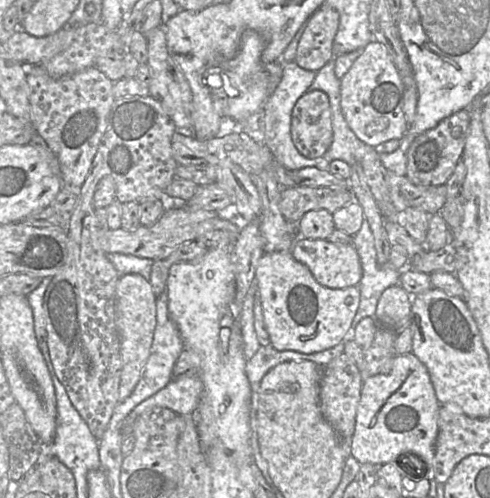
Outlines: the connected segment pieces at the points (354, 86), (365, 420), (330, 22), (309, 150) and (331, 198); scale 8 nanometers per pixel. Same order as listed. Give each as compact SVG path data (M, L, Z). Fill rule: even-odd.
M372 40L363 48L360 56L341 79L340 106L343 117L359 140L376 147L389 140L401 140L405 135L408 124L403 112L403 105L404 84L402 78L386 47L376 40Z
M412 352L396 355L382 373L363 380L350 456L361 465L399 462L405 473L406 456L413 456L416 475L412 477L432 480L440 407L426 366Z
M321 5L307 20L294 62L305 70L320 70L333 59L332 45L339 25L339 14Z
M307 91L296 102L291 117L291 137L306 158L323 156L333 141L332 112L327 94Z
M285 187L281 190L280 211L289 222L299 222L310 210L326 209L333 213L353 201L348 188Z

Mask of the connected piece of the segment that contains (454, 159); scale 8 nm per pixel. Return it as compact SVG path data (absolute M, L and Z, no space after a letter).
M463 109L417 136L407 152L407 178L415 185L445 185L461 160L469 124L469 110Z

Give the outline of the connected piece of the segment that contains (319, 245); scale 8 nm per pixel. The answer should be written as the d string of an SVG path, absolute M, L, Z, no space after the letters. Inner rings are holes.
M296 239L290 248L292 256L306 265L316 281L322 286L332 289L342 289L358 285L362 275L362 266L359 255L353 244L336 244L328 239Z

